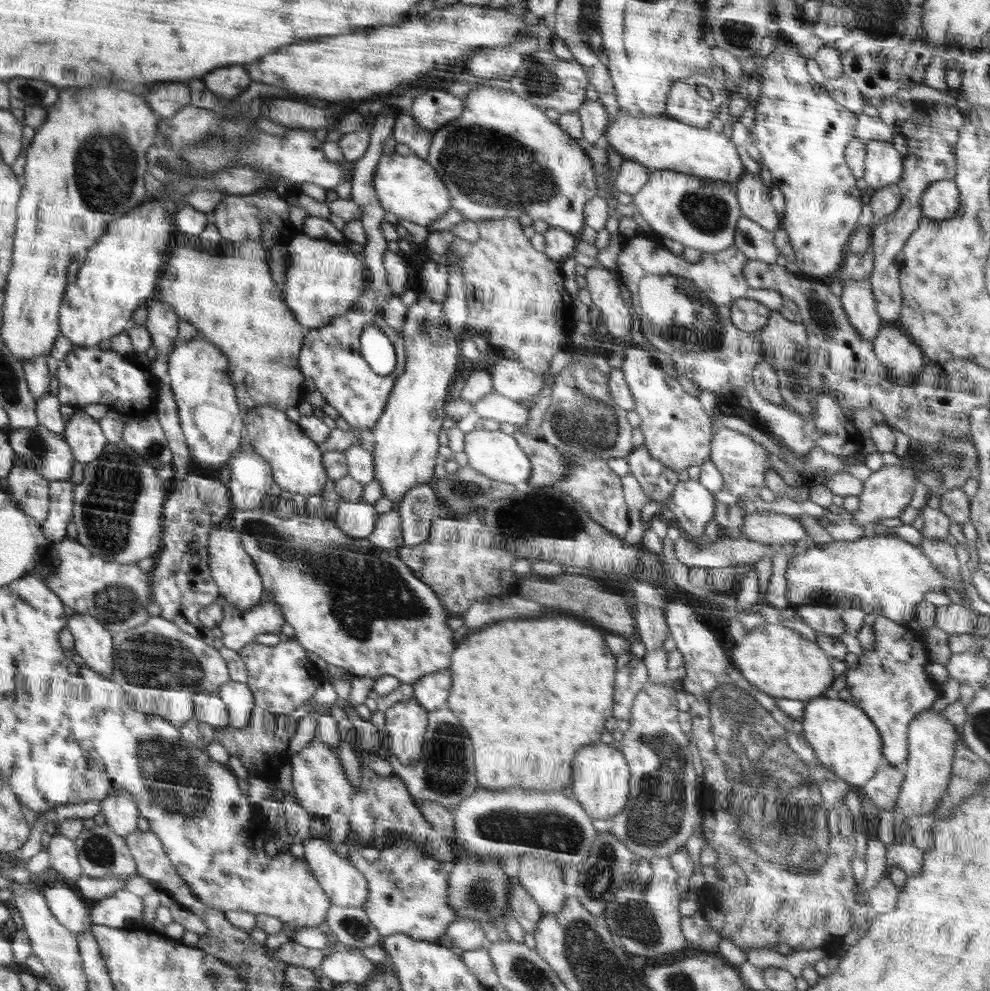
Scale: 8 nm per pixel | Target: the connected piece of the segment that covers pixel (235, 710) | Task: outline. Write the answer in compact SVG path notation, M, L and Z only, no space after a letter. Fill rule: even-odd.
M228 681L218 692L226 705L230 727L243 729L248 726L252 709L255 707L253 692L247 683Z

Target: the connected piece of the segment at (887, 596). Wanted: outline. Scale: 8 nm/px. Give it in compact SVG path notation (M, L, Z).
M872 532L857 539L807 545L805 550L790 556L785 575L789 609L822 603L838 609L850 606L904 624L915 618L916 605L926 594L953 588L940 570L932 566L921 545Z

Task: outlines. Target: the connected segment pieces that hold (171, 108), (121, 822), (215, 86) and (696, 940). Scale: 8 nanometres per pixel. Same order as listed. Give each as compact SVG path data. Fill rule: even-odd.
M156 84L146 94L149 107L160 118L170 118L185 106L190 105L190 90L182 84Z
M128 791L114 792L101 801L100 814L105 818L105 824L113 828L118 836L125 838L133 830L138 829L136 820L139 812Z
M228 66L214 70L204 76L204 84L222 101L233 101L251 84L244 66Z
M701 912L682 917L680 926L692 951L706 951L718 954L718 942L722 935L714 932L713 926Z

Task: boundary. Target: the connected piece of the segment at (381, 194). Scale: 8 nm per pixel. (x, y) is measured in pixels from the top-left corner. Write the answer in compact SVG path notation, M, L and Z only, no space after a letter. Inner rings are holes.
M414 153L409 156L382 154L376 165L374 188L385 212L392 212L418 226L430 226L451 208L450 193L442 179L425 159Z

